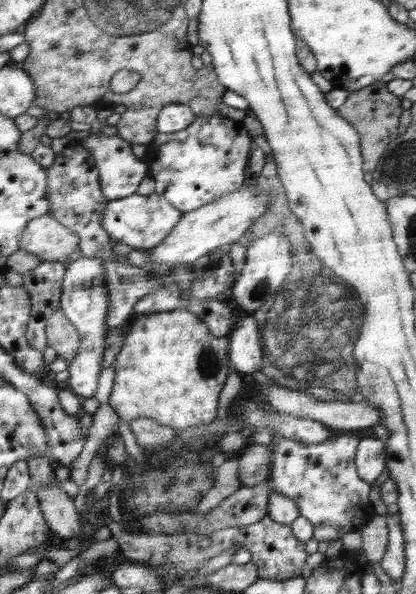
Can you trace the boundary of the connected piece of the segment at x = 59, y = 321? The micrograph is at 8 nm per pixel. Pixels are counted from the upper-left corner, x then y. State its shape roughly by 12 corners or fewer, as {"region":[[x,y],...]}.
{"region":[[58,309],[47,320],[47,346],[72,362],[81,336]]}

